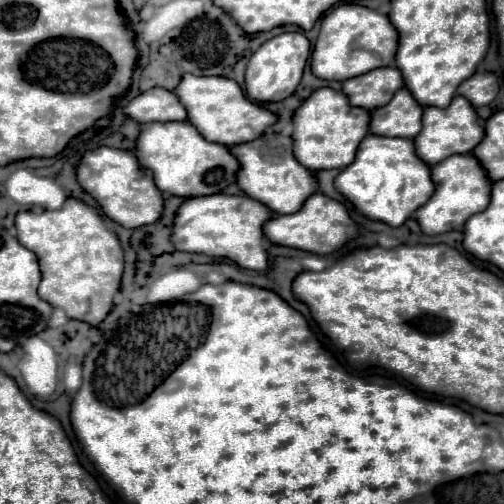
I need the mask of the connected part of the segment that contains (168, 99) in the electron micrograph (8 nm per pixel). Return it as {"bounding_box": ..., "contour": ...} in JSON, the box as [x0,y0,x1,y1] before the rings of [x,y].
{"bounding_box":[125,88,187,124],"contour":[[[151,88],[141,96],[133,98],[125,106],[125,114],[141,124],[155,120],[183,120],[187,122],[187,110],[175,92],[165,88]]]}

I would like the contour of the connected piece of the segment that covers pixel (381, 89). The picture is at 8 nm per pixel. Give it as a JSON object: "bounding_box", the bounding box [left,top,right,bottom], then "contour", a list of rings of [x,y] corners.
{"bounding_box":[343,66,405,110],"contour":[[[387,66],[343,82],[343,92],[347,92],[351,104],[375,110],[385,106],[393,98],[393,94],[403,86],[405,82],[401,70],[395,66]]]}

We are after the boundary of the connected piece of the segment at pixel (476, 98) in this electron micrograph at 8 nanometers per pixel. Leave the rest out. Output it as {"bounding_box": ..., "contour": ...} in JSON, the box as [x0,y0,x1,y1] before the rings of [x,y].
{"bounding_box":[457,72,499,108],"contour":[[[475,72],[475,76],[467,78],[459,86],[457,94],[465,96],[467,100],[471,100],[475,108],[479,108],[491,104],[497,92],[499,92],[499,78],[493,72]]]}

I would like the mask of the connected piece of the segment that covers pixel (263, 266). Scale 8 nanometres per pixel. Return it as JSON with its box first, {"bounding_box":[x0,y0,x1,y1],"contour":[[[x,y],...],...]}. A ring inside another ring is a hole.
{"bounding_box":[171,196,273,272],"contour":[[[199,196],[195,200],[187,200],[179,208],[171,240],[177,250],[229,258],[241,268],[261,272],[269,268],[269,252],[267,240],[263,236],[263,224],[271,220],[271,216],[273,212],[265,204],[249,196]]]}

